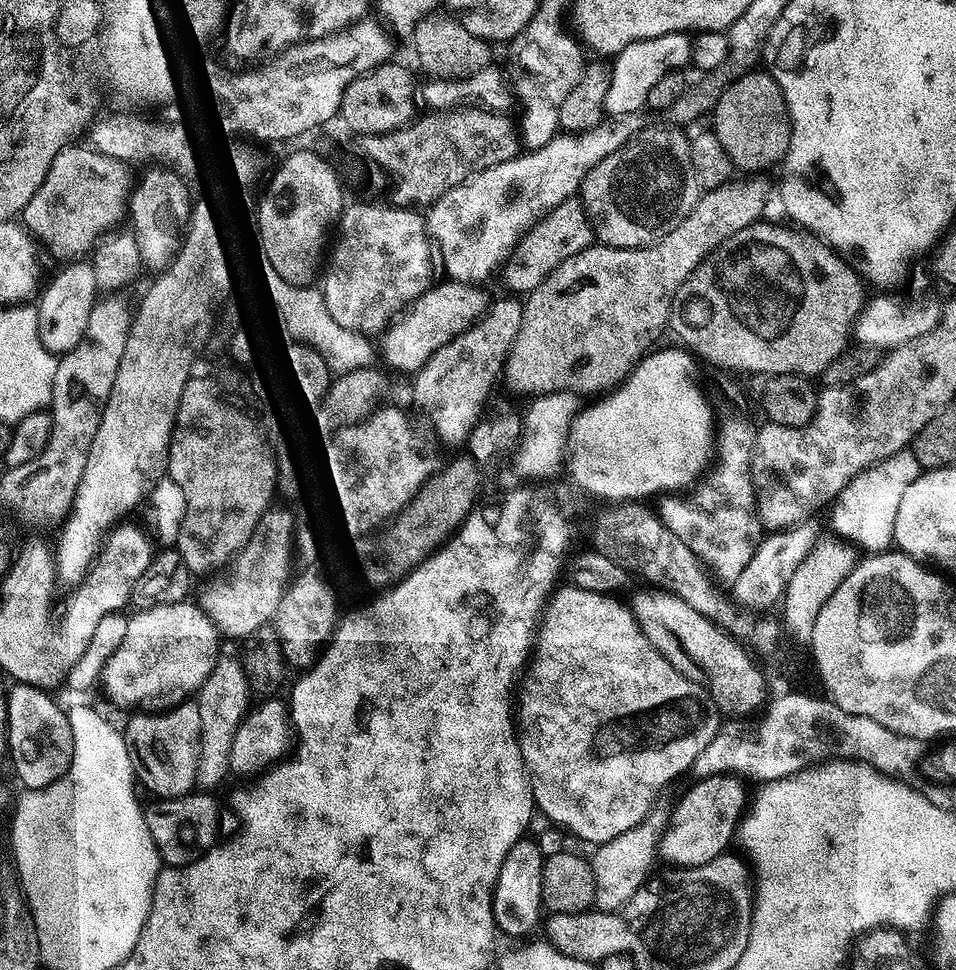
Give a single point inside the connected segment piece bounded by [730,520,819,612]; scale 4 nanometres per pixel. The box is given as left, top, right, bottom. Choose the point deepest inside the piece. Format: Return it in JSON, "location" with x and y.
{"location":[761,584]}

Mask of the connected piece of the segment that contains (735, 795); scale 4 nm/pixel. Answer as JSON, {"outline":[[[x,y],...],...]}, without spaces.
{"outline":[[[739,775],[705,776],[695,782],[697,784],[688,792],[692,804],[680,804],[671,809],[664,835],[660,838],[659,859],[678,864],[679,869],[700,867],[724,854],[732,835],[737,835],[738,825],[746,812],[746,784]]]}

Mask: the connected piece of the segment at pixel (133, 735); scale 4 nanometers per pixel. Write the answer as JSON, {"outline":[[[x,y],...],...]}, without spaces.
{"outline":[[[181,702],[175,706],[169,707],[167,710],[160,710],[164,712],[148,712],[152,710],[144,710],[141,716],[132,716],[128,720],[128,725],[123,725],[122,731],[124,734],[124,740],[128,744],[128,753],[132,759],[132,770],[135,779],[142,785],[148,792],[153,792],[153,797],[156,798],[175,798],[189,795],[197,787],[196,775],[198,774],[198,756],[200,754],[200,731],[202,730],[202,718],[198,718],[198,706],[195,702]]]}

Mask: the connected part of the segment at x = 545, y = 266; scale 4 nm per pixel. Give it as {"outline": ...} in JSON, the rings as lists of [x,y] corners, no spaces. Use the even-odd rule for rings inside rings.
{"outline":[[[579,199],[568,200],[563,207],[553,212],[547,223],[519,249],[518,255],[506,268],[508,284],[514,291],[521,294],[532,292],[564,260],[574,257],[593,243],[594,230],[582,222],[583,212],[586,210]]]}

